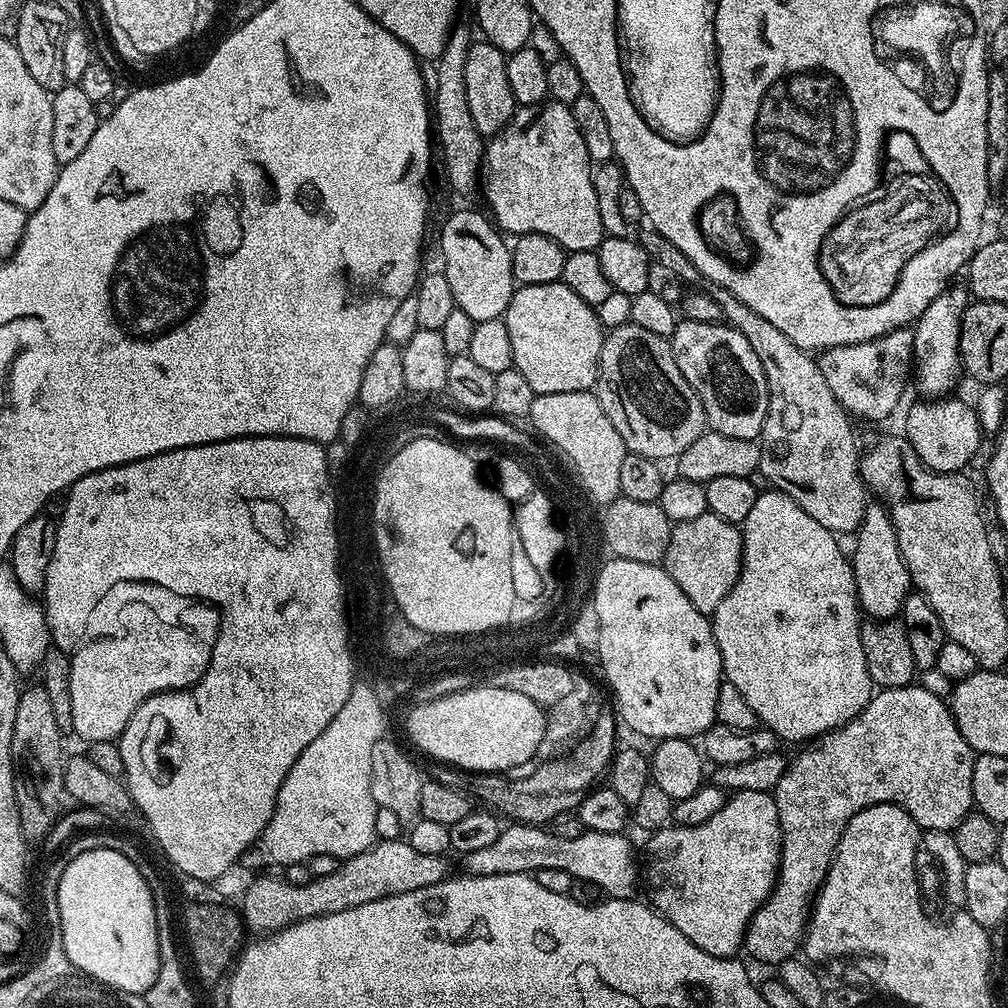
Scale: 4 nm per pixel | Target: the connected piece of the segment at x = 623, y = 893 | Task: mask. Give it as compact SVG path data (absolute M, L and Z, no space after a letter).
M511 823L503 827L493 845L463 855L467 875L535 874L540 869L563 870L575 880L592 881L611 899L631 899L635 895L638 866L631 844L623 833L602 834L585 831L578 838L559 838L551 829L532 824Z

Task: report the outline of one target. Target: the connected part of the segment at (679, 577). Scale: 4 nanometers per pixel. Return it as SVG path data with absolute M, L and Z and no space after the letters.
M706 511L702 514L702 518L690 518L690 522L682 522L673 527L670 534L670 546L666 550L662 566L670 574L670 578L674 578L674 582L678 582L682 594L686 594L686 598L690 598L690 602L694 602L694 606L699 612L711 614L718 610L722 598L726 598L726 594L730 594L734 582L738 582L742 561L744 561L744 537L741 529L735 524L718 518L713 512Z

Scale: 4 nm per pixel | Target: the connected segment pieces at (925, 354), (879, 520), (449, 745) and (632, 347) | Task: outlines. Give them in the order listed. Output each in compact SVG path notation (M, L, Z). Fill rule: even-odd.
M955 286L945 291L930 302L923 314L916 321L913 332L915 334L915 354L913 356L914 382L926 398L942 398L956 384L958 376L962 374L960 358L961 320L970 302L967 291Z
M869 502L864 510L864 517L859 528L854 533L856 545L850 548L850 563L852 573L856 579L856 601L860 604L861 613L873 620L896 620L903 610L904 600L913 591L910 570L900 553L900 547L896 541L896 527L892 525L892 519L887 508L880 502Z
M466 690L464 696L418 706L416 716L412 716L412 732L445 765L469 772L504 774L512 770L508 768L516 768L536 756L545 719L545 709L514 690Z
M631 322L611 329L605 335L594 395L600 399L602 410L606 410L606 418L614 422L614 430L622 434L625 449L657 462L678 458L686 446L698 442L698 438L706 431L704 407L690 382L682 378L682 370L678 370L678 362L674 362L671 343L665 337L650 334L650 330L642 330L642 326Z

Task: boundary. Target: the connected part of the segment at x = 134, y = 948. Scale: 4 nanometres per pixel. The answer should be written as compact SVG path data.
M94 849L89 853L82 853L66 866L56 900L65 954L80 974L93 976L94 979L101 980L96 982L120 994L144 994L150 986L154 986L154 978L160 966L155 903L147 882L143 880L139 867L134 862L130 862L128 857L116 850Z

